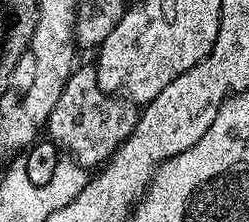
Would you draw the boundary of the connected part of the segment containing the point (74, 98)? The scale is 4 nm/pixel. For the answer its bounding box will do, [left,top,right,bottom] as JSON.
[47,64,138,167]

